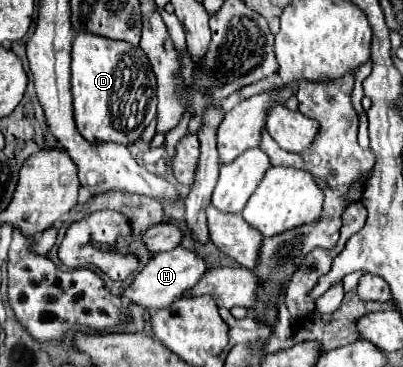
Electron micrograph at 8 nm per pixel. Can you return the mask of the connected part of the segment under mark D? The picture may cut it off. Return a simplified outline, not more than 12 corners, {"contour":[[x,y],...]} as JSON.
{"contour":[[77,34],[73,114],[91,142],[131,146],[157,114],[143,50]]}

